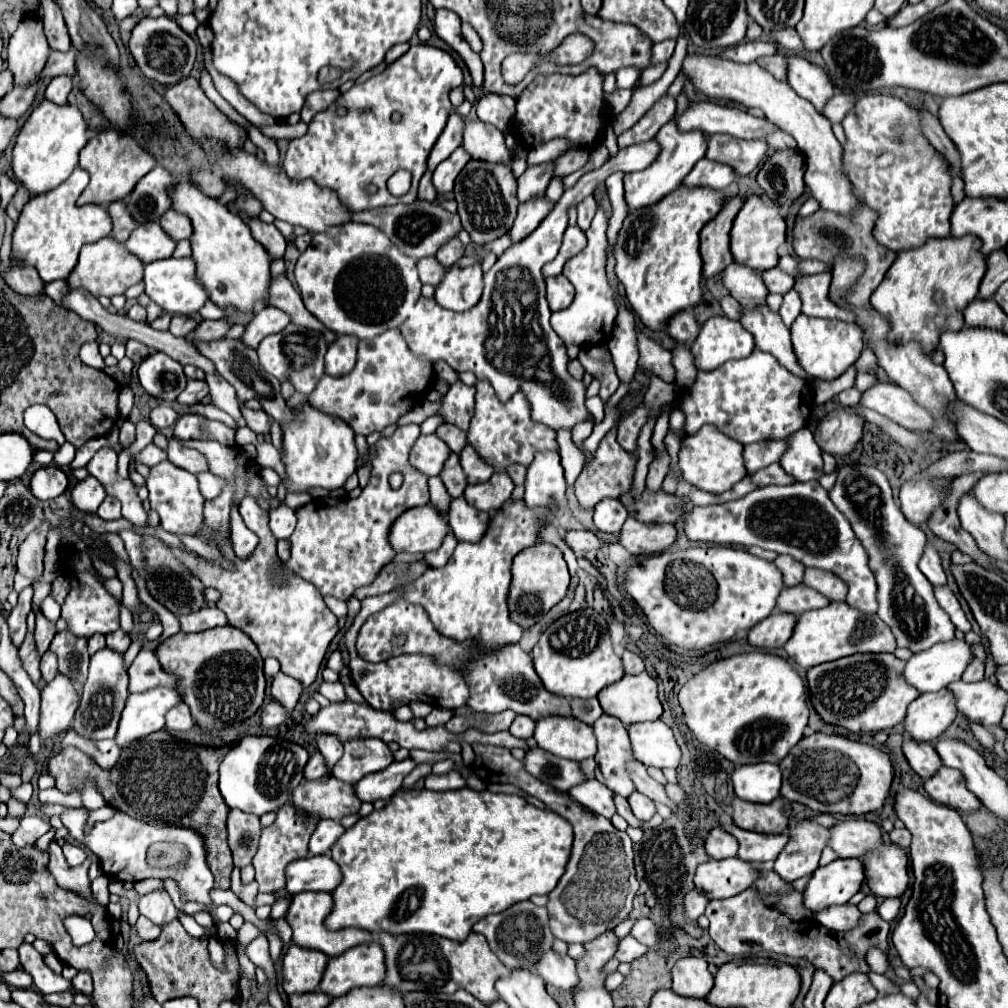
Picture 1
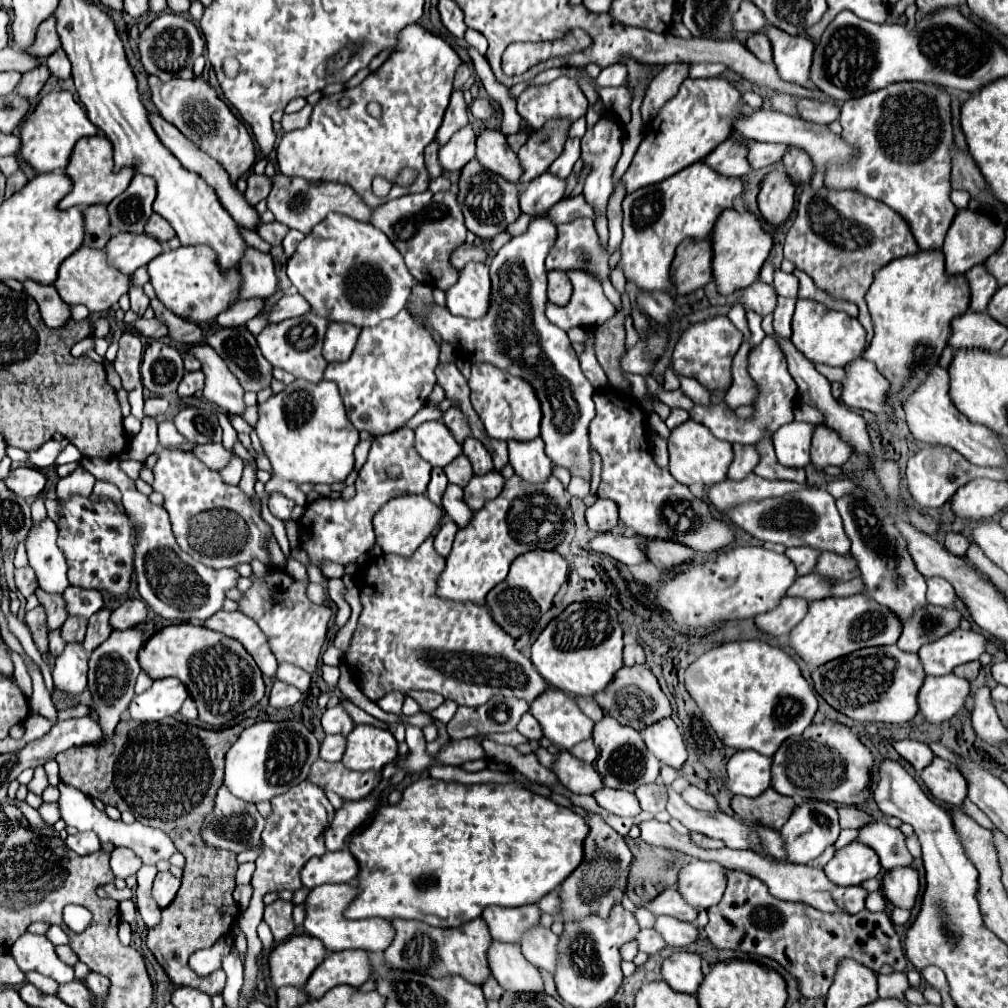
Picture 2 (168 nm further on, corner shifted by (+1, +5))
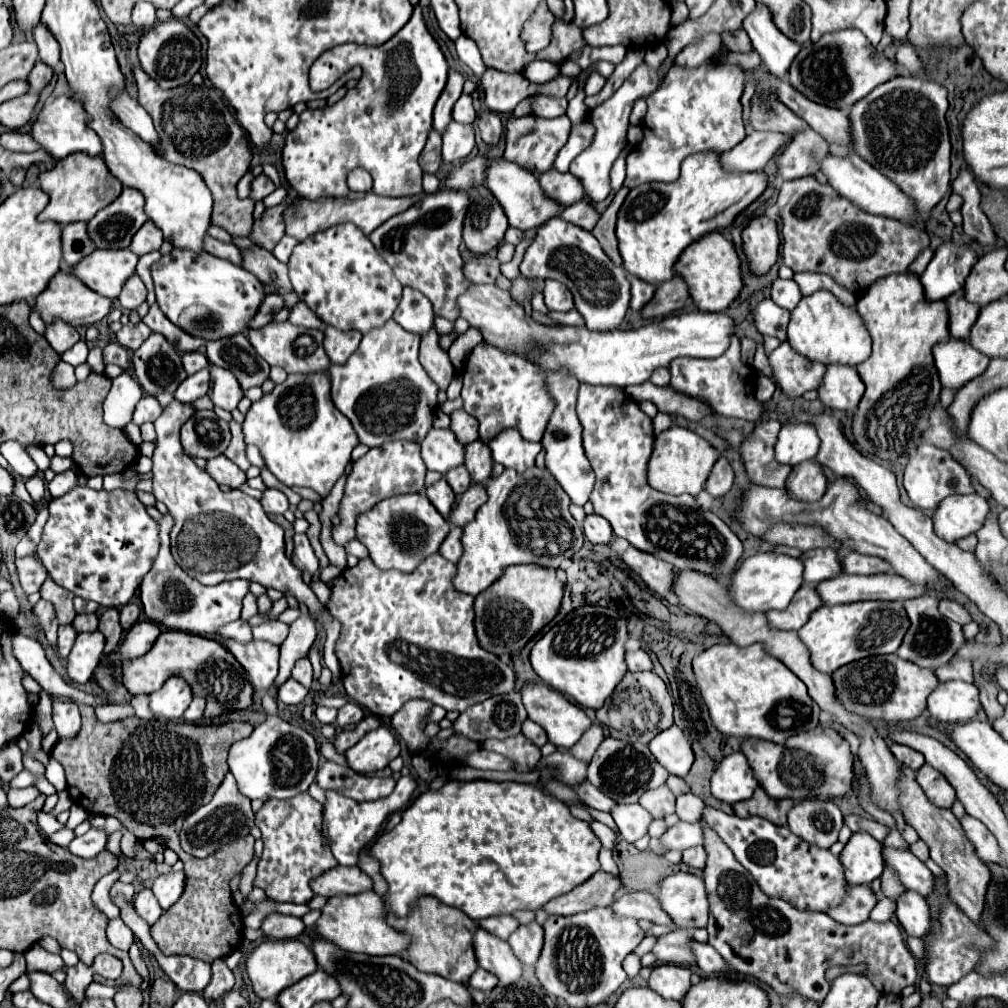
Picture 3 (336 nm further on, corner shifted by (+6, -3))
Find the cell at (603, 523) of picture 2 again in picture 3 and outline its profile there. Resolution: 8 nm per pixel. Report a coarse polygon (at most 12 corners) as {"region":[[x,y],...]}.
{"region":[[591,513],[583,533],[591,543],[609,543],[613,531],[607,519]]}

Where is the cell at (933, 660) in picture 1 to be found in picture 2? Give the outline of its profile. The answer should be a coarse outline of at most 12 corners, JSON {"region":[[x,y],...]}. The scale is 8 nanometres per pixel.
{"region":[[956,629],[924,645],[918,655],[926,675],[948,675],[978,659],[988,639]]}

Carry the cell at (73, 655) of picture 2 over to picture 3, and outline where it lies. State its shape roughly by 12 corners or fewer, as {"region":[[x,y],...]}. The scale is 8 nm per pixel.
{"region":[[99,631],[77,635],[67,675],[85,685],[103,653]]}

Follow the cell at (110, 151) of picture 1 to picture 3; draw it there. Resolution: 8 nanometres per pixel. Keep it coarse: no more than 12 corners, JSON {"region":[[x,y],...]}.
{"region":[[71,153],[39,175],[39,221],[89,221],[123,185],[101,155]]}

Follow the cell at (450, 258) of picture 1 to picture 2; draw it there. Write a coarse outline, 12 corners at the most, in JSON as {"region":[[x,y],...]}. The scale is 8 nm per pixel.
{"region":[[464,243],[452,253],[456,269],[470,261],[484,263],[488,253],[484,247]]}

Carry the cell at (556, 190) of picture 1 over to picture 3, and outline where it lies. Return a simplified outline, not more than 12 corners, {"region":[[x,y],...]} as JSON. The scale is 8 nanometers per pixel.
{"region":[[589,121],[575,125],[553,169],[565,173],[569,163],[593,141]]}

